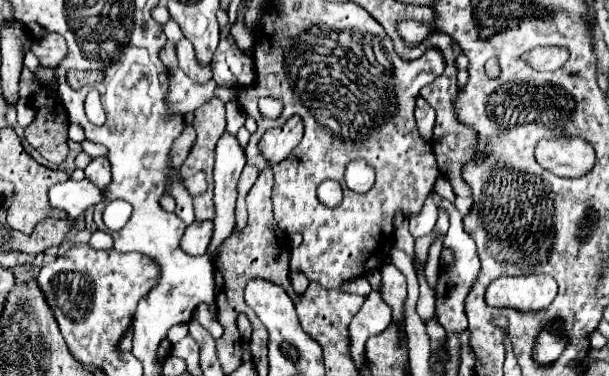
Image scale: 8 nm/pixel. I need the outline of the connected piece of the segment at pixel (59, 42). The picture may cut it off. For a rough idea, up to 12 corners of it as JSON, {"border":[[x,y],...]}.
{"border":[[58,33],[32,41],[30,49],[46,67],[58,67],[68,55]]}

